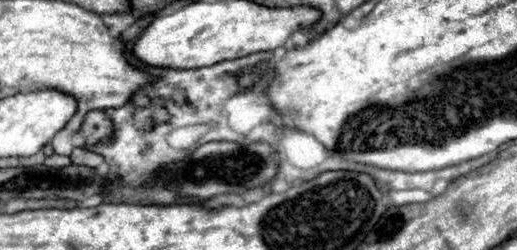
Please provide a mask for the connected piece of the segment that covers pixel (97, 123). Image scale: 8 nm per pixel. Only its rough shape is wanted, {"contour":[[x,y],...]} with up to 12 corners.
{"contour":[[89,112],[81,126],[87,144],[111,138],[111,120]]}

